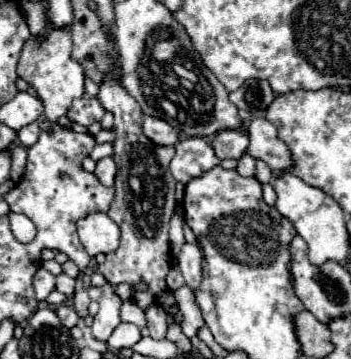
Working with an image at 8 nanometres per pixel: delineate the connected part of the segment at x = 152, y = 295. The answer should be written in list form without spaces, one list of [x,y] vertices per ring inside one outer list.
[[[109,74],[101,84],[99,102],[105,110],[113,112],[115,116],[115,130],[117,138],[113,140],[115,146],[115,162],[119,166],[119,174],[115,178],[115,202],[111,204],[109,216],[121,228],[121,242],[119,248],[107,254],[107,260],[97,268],[109,282],[147,282],[147,292],[133,294],[133,302],[147,310],[151,302],[159,302],[159,294],[167,290],[165,276],[171,270],[171,246],[169,246],[169,220],[175,214],[175,178],[171,176],[169,162],[175,154],[173,146],[155,146],[143,134],[143,112],[141,106],[131,98],[123,86],[119,84],[119,76]]]

